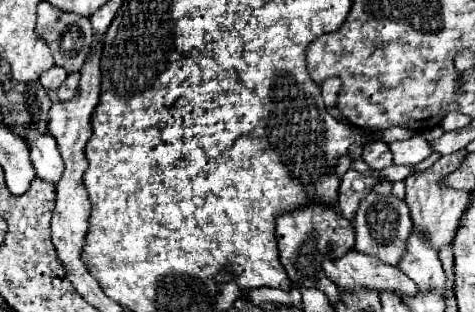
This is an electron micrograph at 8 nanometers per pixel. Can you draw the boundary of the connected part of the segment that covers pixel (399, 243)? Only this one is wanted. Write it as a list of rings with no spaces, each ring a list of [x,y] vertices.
[[[369,193],[359,205],[353,227],[355,227],[355,249],[359,253],[373,255],[373,257],[381,259],[383,263],[397,267],[401,257],[407,251],[407,239],[411,235],[413,223],[409,217],[409,209],[405,207],[405,203],[401,199],[395,199],[393,195],[381,197],[381,195]]]

